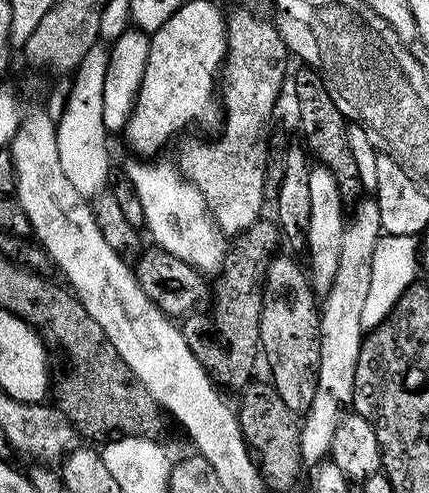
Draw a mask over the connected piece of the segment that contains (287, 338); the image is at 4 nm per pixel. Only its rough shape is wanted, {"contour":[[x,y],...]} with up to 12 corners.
{"contour":[[294,255],[267,268],[259,347],[275,395],[306,414],[321,308]]}

